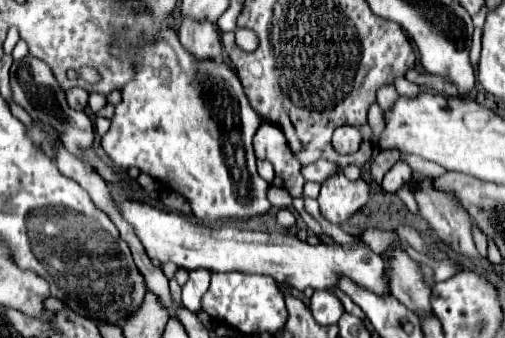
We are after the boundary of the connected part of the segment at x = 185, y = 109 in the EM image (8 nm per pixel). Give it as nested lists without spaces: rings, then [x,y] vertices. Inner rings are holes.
[[[168,26],[158,32],[158,40],[154,44],[144,44],[136,50],[112,46],[112,54],[122,60],[132,58],[136,64],[136,76],[122,88],[122,104],[116,106],[112,126],[102,136],[100,144],[108,158],[118,168],[136,166],[140,172],[168,184],[188,200],[194,216],[206,224],[222,218],[248,220],[266,214],[272,208],[266,198],[270,184],[258,176],[252,148],[252,136],[262,120],[250,106],[236,72],[218,62],[196,62],[180,46],[178,34]]]

